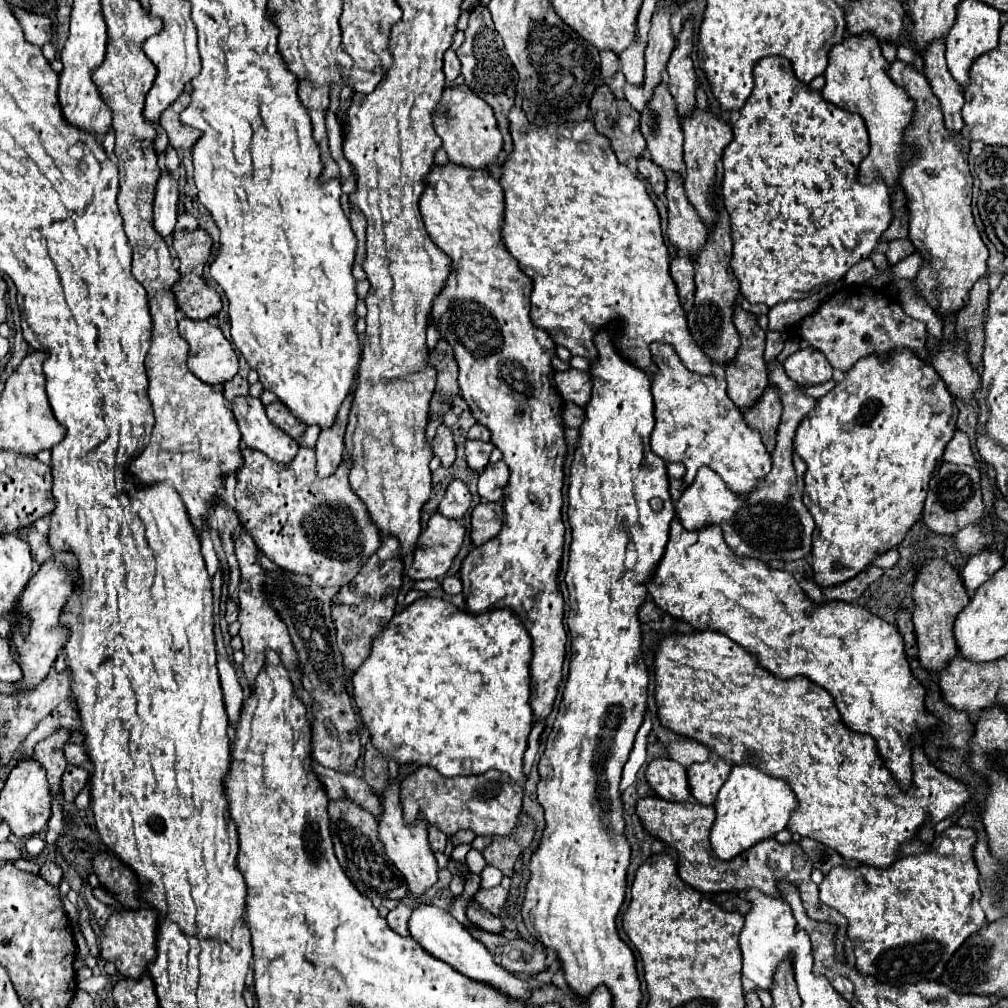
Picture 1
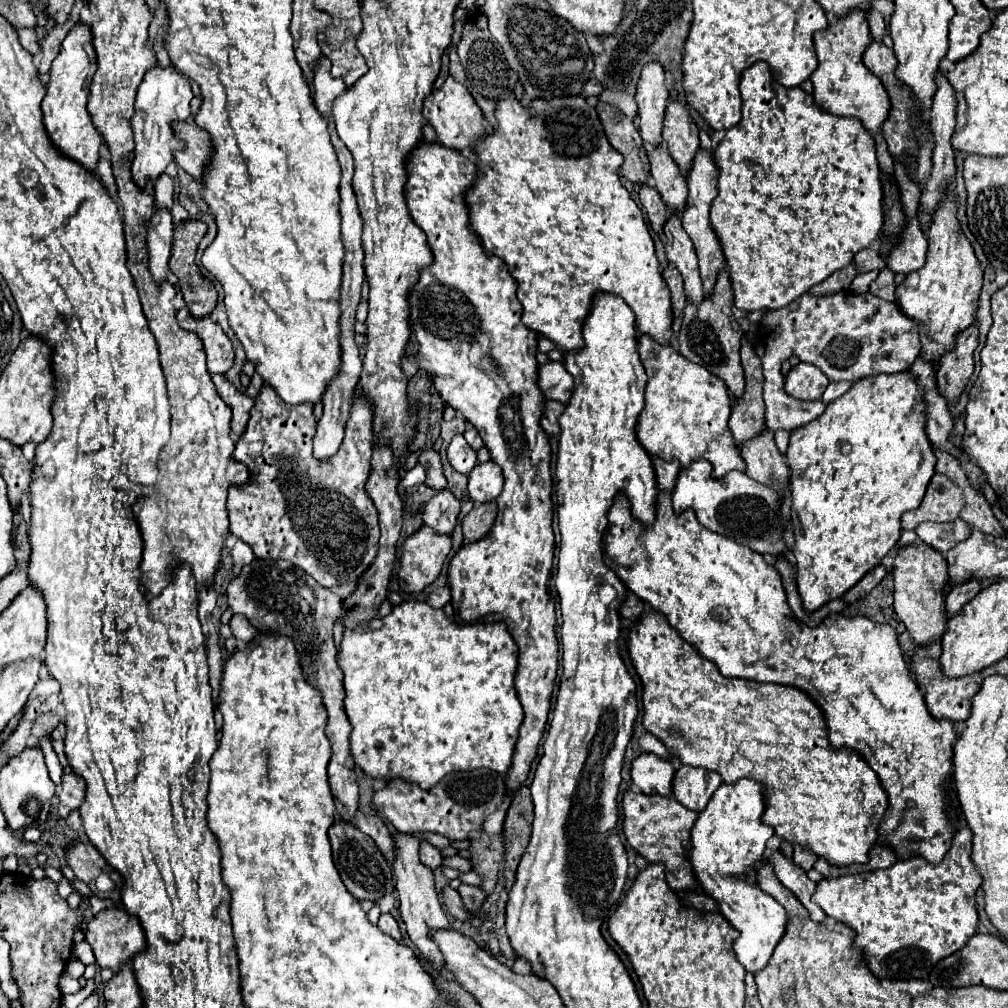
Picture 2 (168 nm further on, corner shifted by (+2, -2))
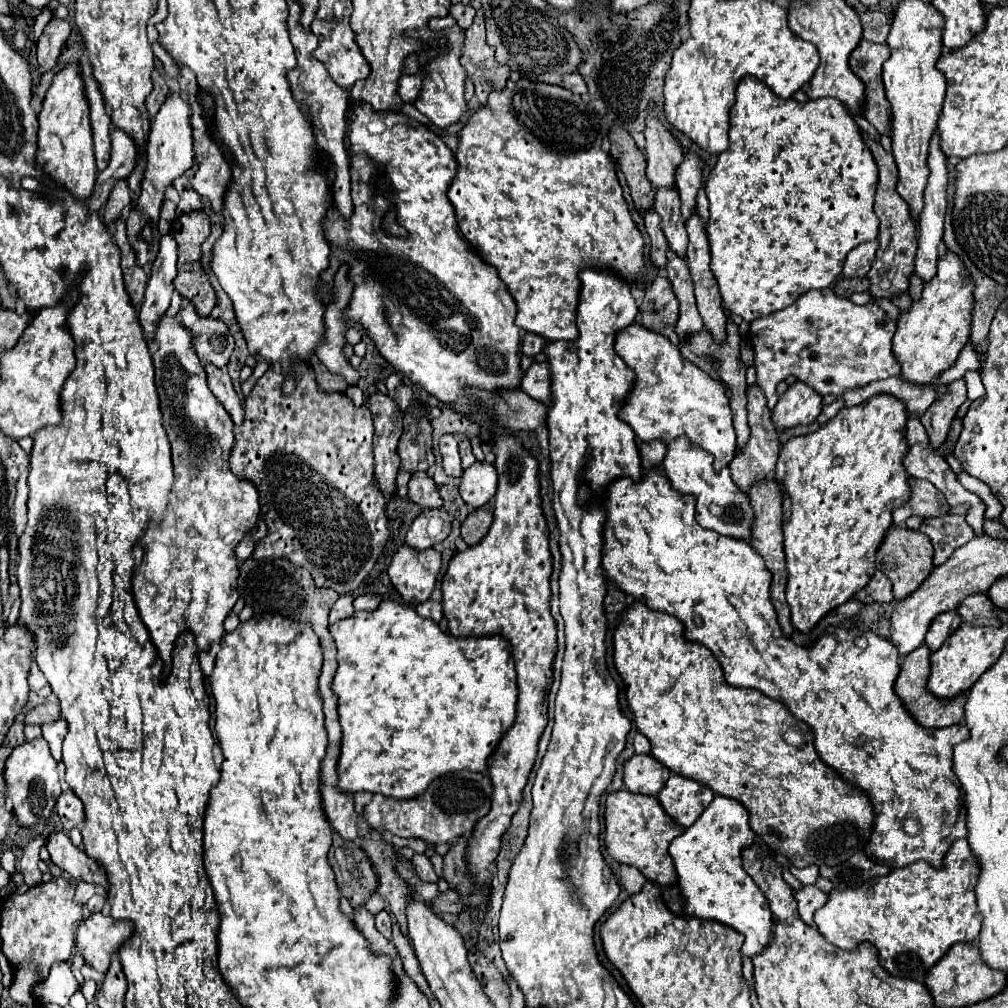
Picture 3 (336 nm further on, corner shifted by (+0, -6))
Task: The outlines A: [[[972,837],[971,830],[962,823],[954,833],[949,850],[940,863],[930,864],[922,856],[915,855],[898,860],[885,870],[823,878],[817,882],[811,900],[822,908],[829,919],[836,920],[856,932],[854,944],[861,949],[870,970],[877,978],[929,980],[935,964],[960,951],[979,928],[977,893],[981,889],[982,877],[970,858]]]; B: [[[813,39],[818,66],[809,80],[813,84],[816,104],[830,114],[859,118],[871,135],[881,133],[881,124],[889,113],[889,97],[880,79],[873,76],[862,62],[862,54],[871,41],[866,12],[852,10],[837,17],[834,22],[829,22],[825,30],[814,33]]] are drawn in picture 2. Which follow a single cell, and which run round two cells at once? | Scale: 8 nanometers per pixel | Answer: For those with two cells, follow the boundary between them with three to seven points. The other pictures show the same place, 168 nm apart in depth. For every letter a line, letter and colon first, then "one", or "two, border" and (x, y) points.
A: one
B: one

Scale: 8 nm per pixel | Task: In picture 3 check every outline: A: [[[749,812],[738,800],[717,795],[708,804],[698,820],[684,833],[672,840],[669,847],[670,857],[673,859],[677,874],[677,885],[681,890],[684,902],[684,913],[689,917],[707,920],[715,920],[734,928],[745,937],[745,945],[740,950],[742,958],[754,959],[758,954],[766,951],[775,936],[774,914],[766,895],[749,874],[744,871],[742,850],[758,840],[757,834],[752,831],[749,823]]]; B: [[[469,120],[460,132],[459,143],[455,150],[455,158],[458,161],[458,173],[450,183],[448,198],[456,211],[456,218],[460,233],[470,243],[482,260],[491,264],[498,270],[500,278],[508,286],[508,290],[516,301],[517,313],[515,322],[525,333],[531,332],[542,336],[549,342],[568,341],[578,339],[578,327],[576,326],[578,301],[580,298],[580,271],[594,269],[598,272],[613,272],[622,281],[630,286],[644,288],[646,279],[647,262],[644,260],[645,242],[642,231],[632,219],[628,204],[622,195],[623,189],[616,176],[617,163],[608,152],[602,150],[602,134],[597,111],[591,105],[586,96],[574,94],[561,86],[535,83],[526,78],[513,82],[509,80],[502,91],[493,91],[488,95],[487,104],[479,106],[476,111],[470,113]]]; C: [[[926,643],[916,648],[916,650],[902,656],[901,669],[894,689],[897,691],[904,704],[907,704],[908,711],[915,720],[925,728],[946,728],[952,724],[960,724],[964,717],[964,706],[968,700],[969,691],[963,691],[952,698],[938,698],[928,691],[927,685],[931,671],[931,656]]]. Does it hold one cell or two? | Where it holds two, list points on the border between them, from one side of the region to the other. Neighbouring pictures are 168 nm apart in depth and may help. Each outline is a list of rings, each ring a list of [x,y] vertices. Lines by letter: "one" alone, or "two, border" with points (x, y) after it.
A: one
B: one
C: one

